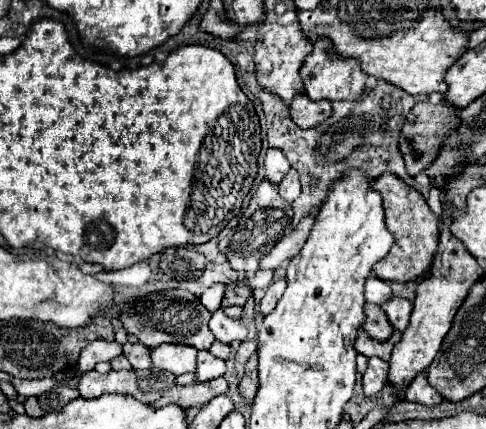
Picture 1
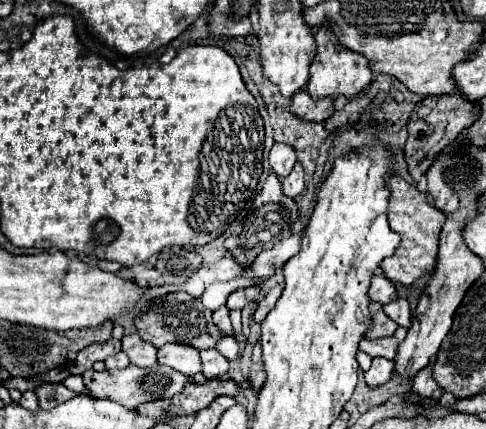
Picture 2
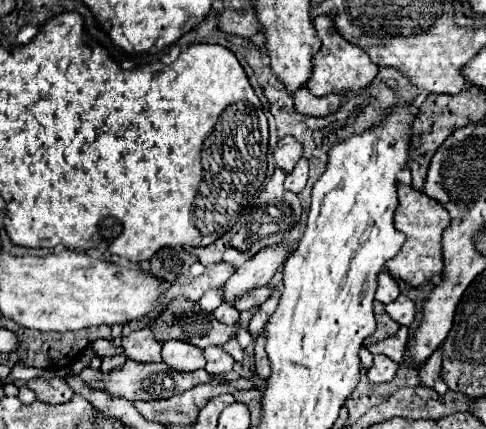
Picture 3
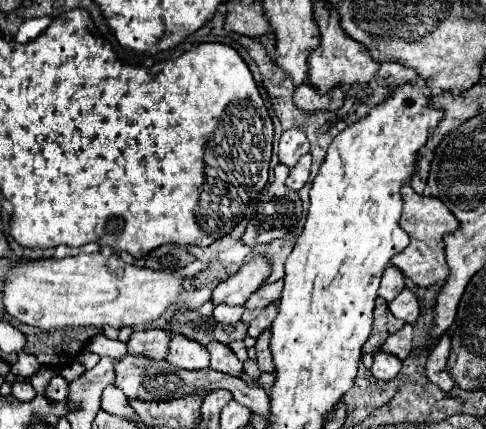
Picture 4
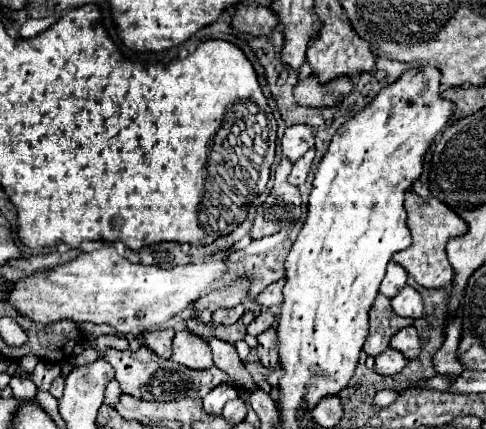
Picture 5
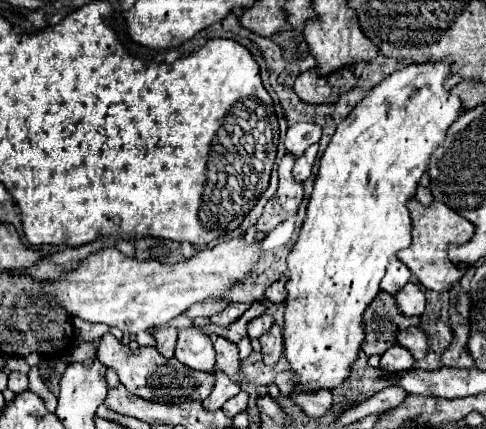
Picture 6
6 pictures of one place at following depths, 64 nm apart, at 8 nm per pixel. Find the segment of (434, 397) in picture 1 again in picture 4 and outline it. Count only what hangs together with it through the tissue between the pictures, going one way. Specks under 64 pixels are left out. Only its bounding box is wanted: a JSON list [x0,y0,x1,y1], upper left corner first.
[426,334,454,392]

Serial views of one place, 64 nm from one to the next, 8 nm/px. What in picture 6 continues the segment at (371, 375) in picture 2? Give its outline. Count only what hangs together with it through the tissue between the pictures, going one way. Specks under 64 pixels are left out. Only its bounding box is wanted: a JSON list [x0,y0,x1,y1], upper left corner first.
[380,346,414,372]

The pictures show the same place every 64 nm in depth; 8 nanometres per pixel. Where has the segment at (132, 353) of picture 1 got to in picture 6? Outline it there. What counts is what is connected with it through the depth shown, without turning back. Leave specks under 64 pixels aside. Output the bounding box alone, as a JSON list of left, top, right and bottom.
[152,328,176,358]

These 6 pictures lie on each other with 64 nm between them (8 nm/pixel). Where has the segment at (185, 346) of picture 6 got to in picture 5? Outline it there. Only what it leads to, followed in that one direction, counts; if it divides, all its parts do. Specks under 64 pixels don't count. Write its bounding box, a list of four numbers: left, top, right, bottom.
[172,330,212,370]

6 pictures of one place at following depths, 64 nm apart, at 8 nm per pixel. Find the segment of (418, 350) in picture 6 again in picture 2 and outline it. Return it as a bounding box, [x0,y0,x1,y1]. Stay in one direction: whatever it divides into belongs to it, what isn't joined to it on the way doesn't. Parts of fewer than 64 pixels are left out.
[360,328,406,360]

